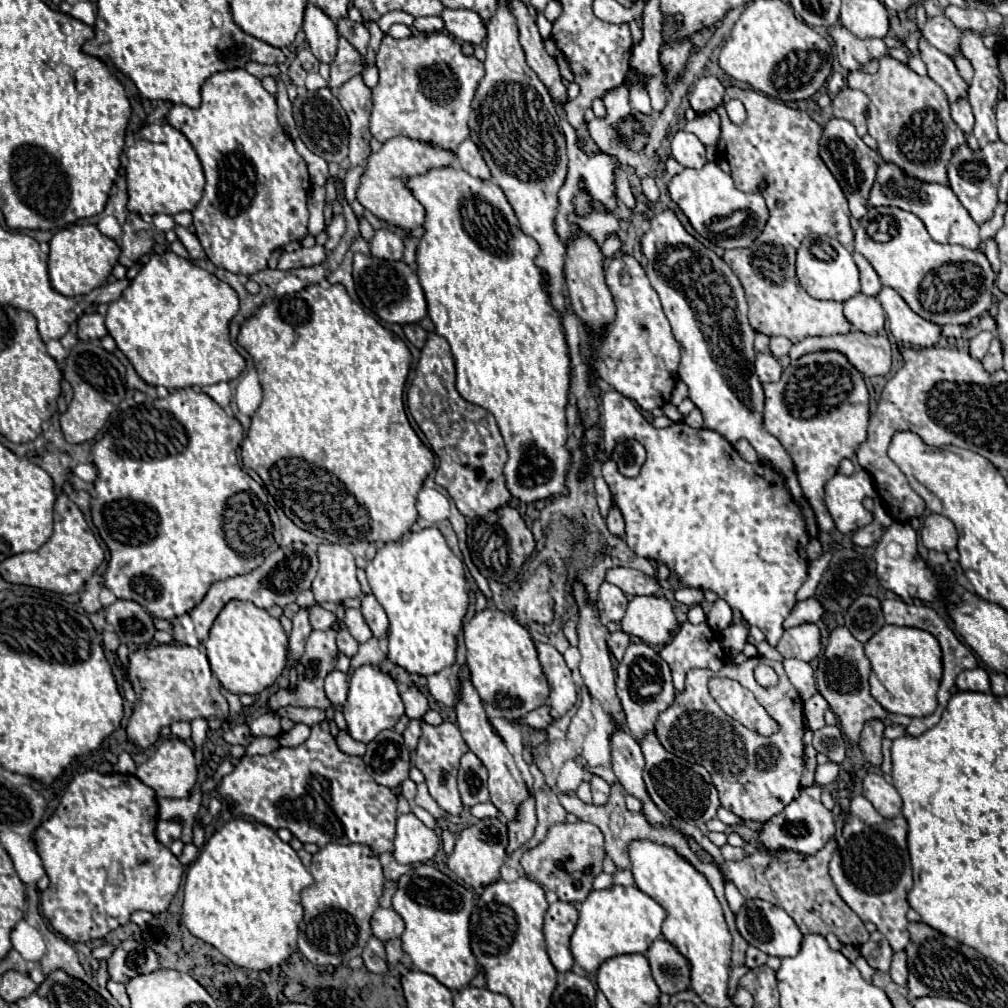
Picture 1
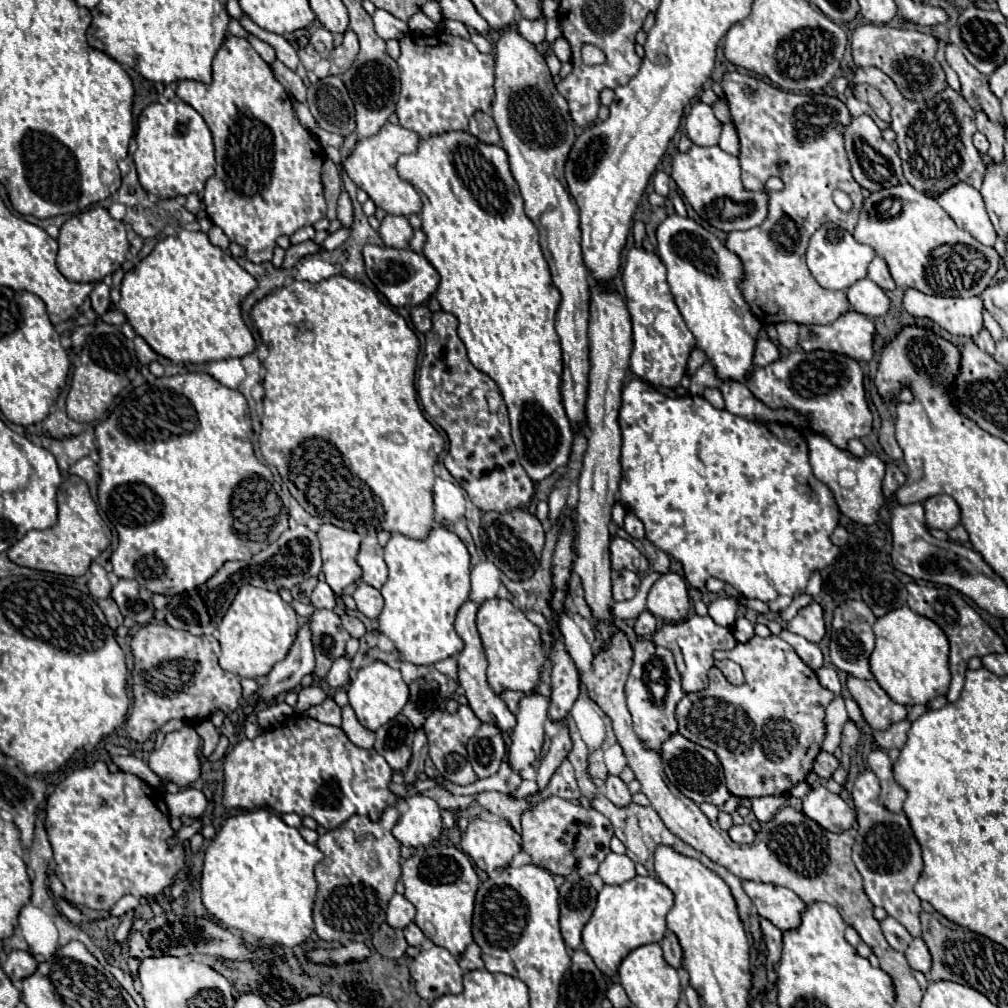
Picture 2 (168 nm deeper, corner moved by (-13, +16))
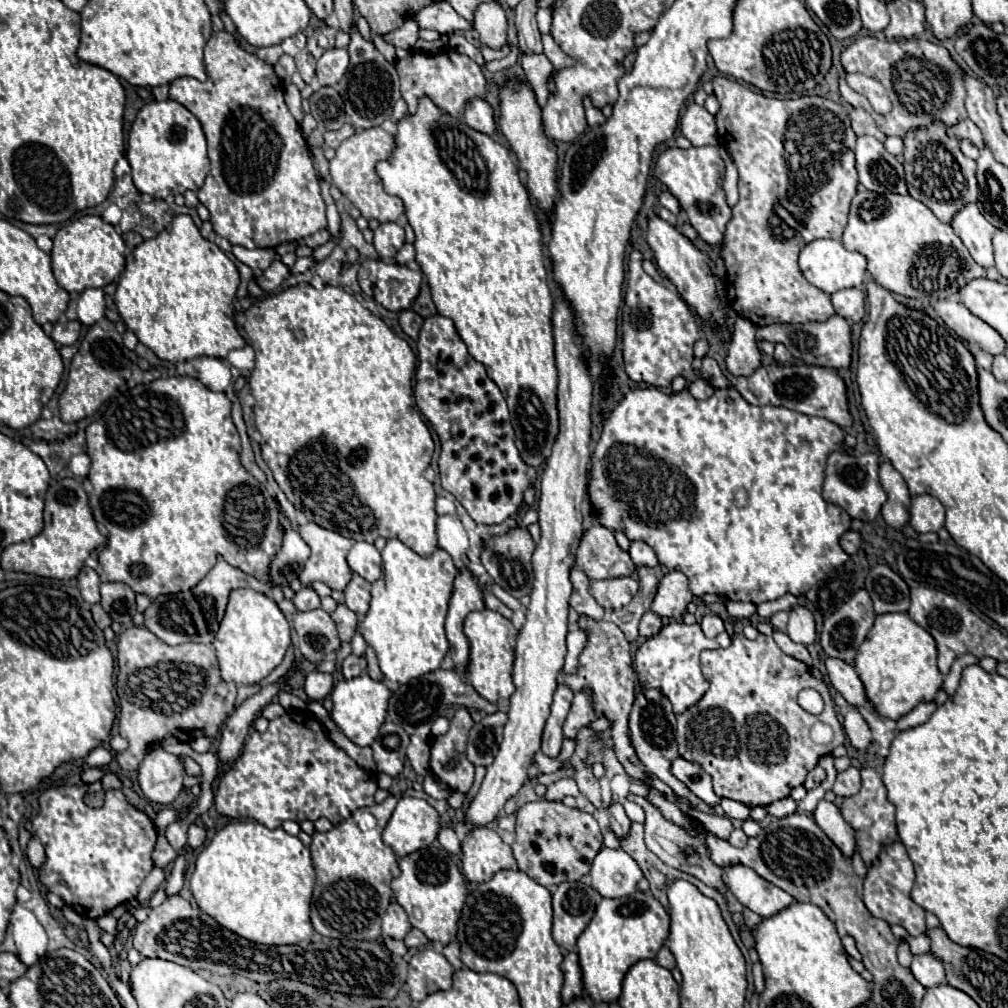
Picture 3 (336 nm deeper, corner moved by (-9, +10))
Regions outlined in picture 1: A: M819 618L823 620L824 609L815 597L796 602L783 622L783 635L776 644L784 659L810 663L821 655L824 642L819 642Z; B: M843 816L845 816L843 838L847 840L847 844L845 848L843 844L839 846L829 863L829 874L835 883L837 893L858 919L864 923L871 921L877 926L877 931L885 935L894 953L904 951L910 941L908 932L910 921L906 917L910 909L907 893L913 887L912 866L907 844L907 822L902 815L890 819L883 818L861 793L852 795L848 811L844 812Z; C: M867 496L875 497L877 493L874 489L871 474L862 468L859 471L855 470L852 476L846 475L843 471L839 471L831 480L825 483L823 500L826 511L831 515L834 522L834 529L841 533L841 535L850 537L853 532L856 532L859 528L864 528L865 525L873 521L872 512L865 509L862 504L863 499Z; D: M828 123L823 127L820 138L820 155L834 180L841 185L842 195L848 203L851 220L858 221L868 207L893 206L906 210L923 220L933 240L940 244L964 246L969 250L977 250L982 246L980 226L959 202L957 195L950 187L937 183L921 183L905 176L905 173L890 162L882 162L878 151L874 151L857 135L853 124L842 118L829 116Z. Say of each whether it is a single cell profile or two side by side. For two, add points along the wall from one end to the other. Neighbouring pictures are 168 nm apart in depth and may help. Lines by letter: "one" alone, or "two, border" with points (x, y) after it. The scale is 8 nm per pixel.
A: two, border (818, 624), (815, 622), (801, 623), (784, 630)
B: one
C: one
D: two, border (881, 161), (877, 168), (871, 191), (868, 194), (868, 206)

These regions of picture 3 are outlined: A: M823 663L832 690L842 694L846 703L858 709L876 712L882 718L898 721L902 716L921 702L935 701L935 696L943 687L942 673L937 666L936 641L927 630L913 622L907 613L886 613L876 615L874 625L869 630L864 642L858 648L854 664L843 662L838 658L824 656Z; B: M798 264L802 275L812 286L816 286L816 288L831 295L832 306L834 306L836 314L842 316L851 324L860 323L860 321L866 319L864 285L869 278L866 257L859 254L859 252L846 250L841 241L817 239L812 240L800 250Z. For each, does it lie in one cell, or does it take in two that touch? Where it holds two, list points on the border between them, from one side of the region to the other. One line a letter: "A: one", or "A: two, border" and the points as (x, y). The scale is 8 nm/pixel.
A: two, border (853, 665), (863, 685), (865, 697), (875, 711)
B: two, border (863, 288), (846, 287), (838, 289), (831, 295)

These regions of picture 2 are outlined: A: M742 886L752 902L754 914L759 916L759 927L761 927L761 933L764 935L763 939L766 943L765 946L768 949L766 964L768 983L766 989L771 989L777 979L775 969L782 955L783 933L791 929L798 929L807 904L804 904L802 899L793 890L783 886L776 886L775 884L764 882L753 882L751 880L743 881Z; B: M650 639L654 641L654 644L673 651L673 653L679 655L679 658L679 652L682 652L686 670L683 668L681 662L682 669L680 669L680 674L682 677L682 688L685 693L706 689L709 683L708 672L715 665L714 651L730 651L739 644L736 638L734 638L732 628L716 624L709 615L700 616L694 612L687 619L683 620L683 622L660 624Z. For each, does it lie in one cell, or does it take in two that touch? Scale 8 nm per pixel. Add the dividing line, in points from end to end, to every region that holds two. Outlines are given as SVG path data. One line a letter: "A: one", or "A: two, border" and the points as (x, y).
A: two, border (759, 919), (768, 919), (782, 933)
B: one

